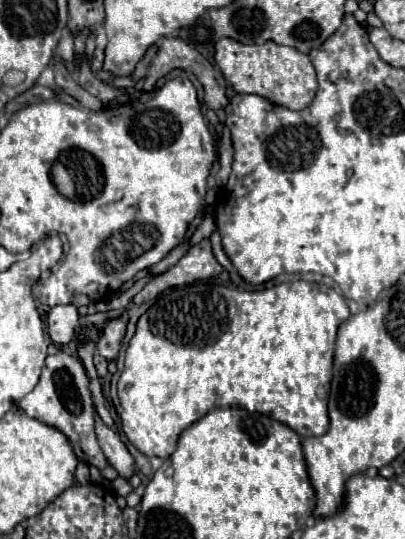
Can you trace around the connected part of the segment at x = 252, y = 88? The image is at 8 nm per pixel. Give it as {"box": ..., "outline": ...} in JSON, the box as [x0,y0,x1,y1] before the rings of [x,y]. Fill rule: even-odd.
{"box":[215,38,317,110],"outline":[[[221,38],[215,44],[215,62],[221,68],[223,76],[231,82],[235,92],[257,94],[289,110],[307,108],[317,92],[315,68],[309,56],[291,46],[281,46],[277,42],[247,46],[247,44],[239,44],[233,38]]]}

